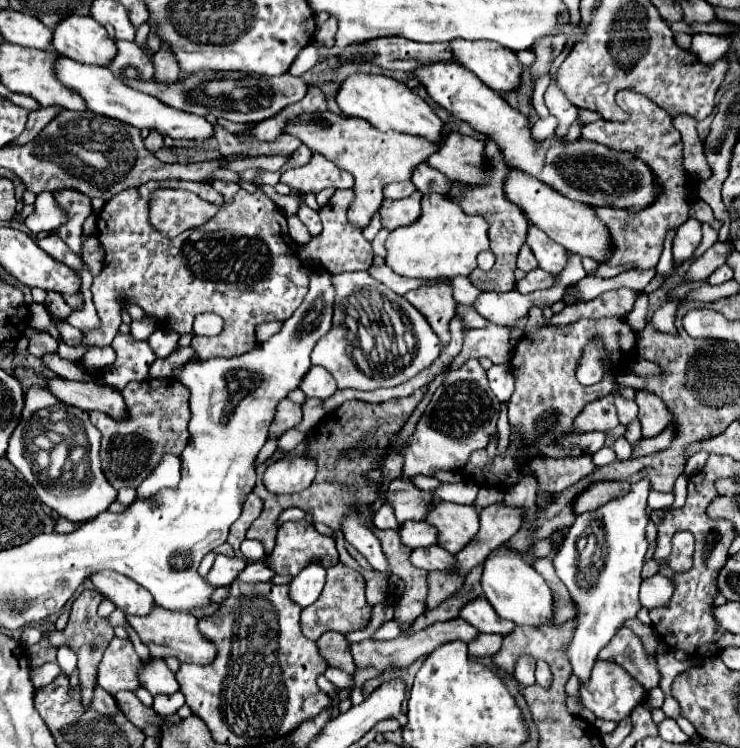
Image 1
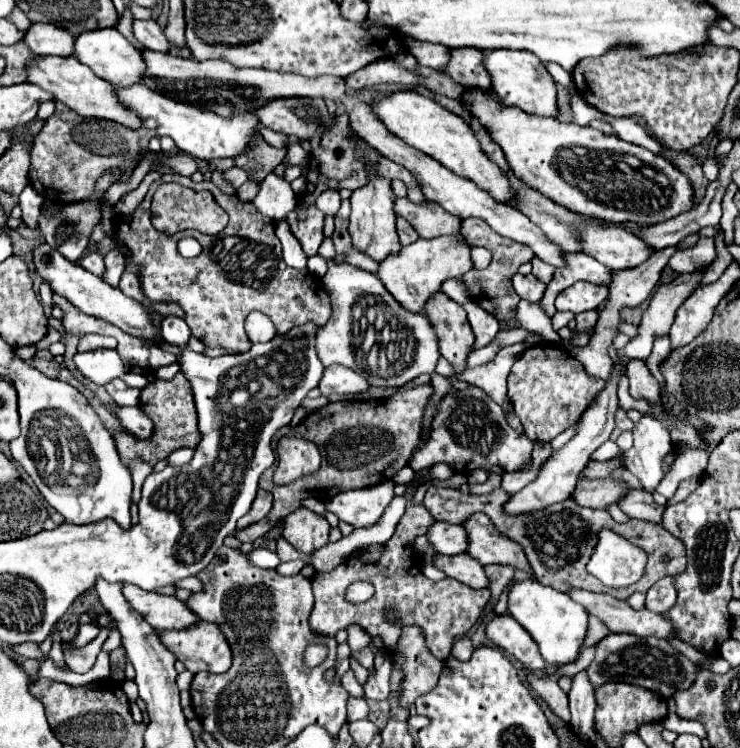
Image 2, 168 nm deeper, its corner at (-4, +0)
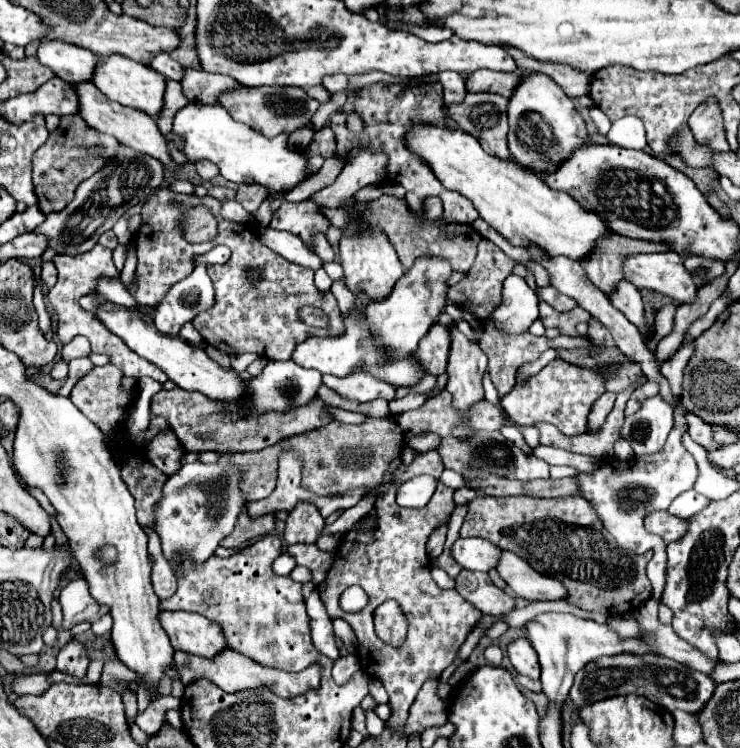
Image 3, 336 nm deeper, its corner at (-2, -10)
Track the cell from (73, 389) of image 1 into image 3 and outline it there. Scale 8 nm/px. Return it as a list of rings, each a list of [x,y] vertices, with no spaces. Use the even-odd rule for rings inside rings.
[[[173,432],[159,434],[149,444],[147,456],[149,456],[149,462],[153,462],[167,476],[171,476],[181,468],[181,458],[185,456],[185,448],[181,446],[179,438]]]

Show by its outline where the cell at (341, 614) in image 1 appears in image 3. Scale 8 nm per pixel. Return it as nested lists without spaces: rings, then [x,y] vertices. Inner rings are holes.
[[[415,450],[415,456],[413,456],[413,462],[405,468],[403,476],[399,480],[395,480],[387,492],[375,502],[375,508],[369,512],[369,518],[375,518],[375,526],[369,530],[369,532],[359,532],[359,528],[363,526],[365,520],[359,520],[349,532],[341,534],[339,538],[339,548],[337,548],[337,554],[335,554],[335,562],[327,574],[327,588],[325,592],[321,592],[321,598],[325,602],[325,608],[329,612],[329,616],[337,616],[337,618],[343,618],[345,622],[349,622],[349,626],[355,630],[357,634],[357,654],[359,654],[359,660],[361,660],[361,668],[367,676],[371,678],[377,678],[385,690],[389,692],[389,706],[392,709],[392,715],[389,720],[386,721],[385,726],[391,728],[391,730],[402,730],[405,724],[405,720],[408,717],[409,709],[413,704],[413,698],[417,696],[417,690],[423,686],[423,682],[427,678],[435,678],[437,674],[441,674],[457,656],[461,644],[465,642],[467,634],[473,630],[475,622],[481,618],[481,612],[471,606],[457,590],[443,590],[439,588],[433,578],[431,578],[431,562],[429,562],[429,556],[427,556],[427,550],[425,550],[425,544],[427,544],[427,538],[429,534],[441,524],[445,522],[455,504],[453,504],[453,490],[447,488],[445,484],[439,482],[441,478],[441,472],[443,472],[443,462],[441,462],[441,456],[437,450],[429,450],[429,452],[417,452]],[[421,474],[429,474],[433,478],[437,478],[437,490],[433,494],[433,498],[429,500],[429,504],[425,508],[401,508],[397,502],[395,502],[395,490],[397,486],[403,482],[403,480],[409,480],[413,476],[421,476]],[[353,584],[359,584],[365,594],[369,596],[369,602],[363,610],[359,612],[345,612],[341,610],[339,606],[339,596],[343,594],[345,588],[353,586]],[[385,600],[395,600],[399,602],[403,614],[407,616],[407,638],[405,642],[399,646],[399,648],[393,648],[385,642],[381,642],[373,630],[373,612],[379,604],[383,604]]]

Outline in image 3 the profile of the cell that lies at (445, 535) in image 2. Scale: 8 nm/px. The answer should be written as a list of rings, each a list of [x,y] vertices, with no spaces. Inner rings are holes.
[[[459,538],[453,544],[451,554],[455,562],[459,562],[467,570],[489,572],[499,564],[501,548],[481,538]]]

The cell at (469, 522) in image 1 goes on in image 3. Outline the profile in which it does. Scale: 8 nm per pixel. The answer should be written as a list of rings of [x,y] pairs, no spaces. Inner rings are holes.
[[[503,550],[501,562],[497,564],[501,578],[513,588],[519,598],[525,600],[565,600],[569,594],[565,586],[551,576],[533,570],[523,558]]]

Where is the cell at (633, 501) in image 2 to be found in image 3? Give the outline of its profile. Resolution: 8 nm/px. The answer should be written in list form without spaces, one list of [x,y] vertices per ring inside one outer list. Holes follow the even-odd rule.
[[[653,512],[645,518],[645,528],[653,534],[661,534],[661,538],[669,542],[677,542],[687,534],[687,520],[681,520],[669,512]]]

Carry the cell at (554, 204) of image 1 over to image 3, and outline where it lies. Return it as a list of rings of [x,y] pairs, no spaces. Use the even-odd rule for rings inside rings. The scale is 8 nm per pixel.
[[[661,252],[661,254],[631,254],[629,262],[623,262],[623,278],[635,284],[639,290],[649,288],[673,298],[679,304],[689,304],[697,296],[697,284],[693,282],[689,270],[683,266],[683,256],[675,252]]]

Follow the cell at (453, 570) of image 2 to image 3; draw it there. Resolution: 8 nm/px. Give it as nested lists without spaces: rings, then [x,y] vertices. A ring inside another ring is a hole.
[[[463,570],[457,576],[455,588],[467,602],[471,602],[483,614],[501,616],[501,614],[509,614],[511,610],[515,610],[515,596],[497,588],[491,582],[489,574],[485,574],[485,572]]]

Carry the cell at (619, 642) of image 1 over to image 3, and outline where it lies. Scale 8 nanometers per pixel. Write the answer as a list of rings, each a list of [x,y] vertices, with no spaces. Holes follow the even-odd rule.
[[[633,654],[605,656],[589,662],[577,676],[571,688],[571,700],[583,708],[587,704],[617,696],[617,694],[641,694],[659,706],[673,710],[683,710],[689,714],[699,714],[715,692],[715,682],[687,666],[673,662],[671,658],[649,654],[649,658],[633,658]]]

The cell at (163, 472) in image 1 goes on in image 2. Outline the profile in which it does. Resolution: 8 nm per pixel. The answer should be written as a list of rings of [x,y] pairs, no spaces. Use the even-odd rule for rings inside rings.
[[[179,448],[179,450],[175,450],[175,452],[171,452],[167,456],[167,464],[169,466],[183,466],[183,464],[187,464],[193,458],[193,454],[193,448]]]

